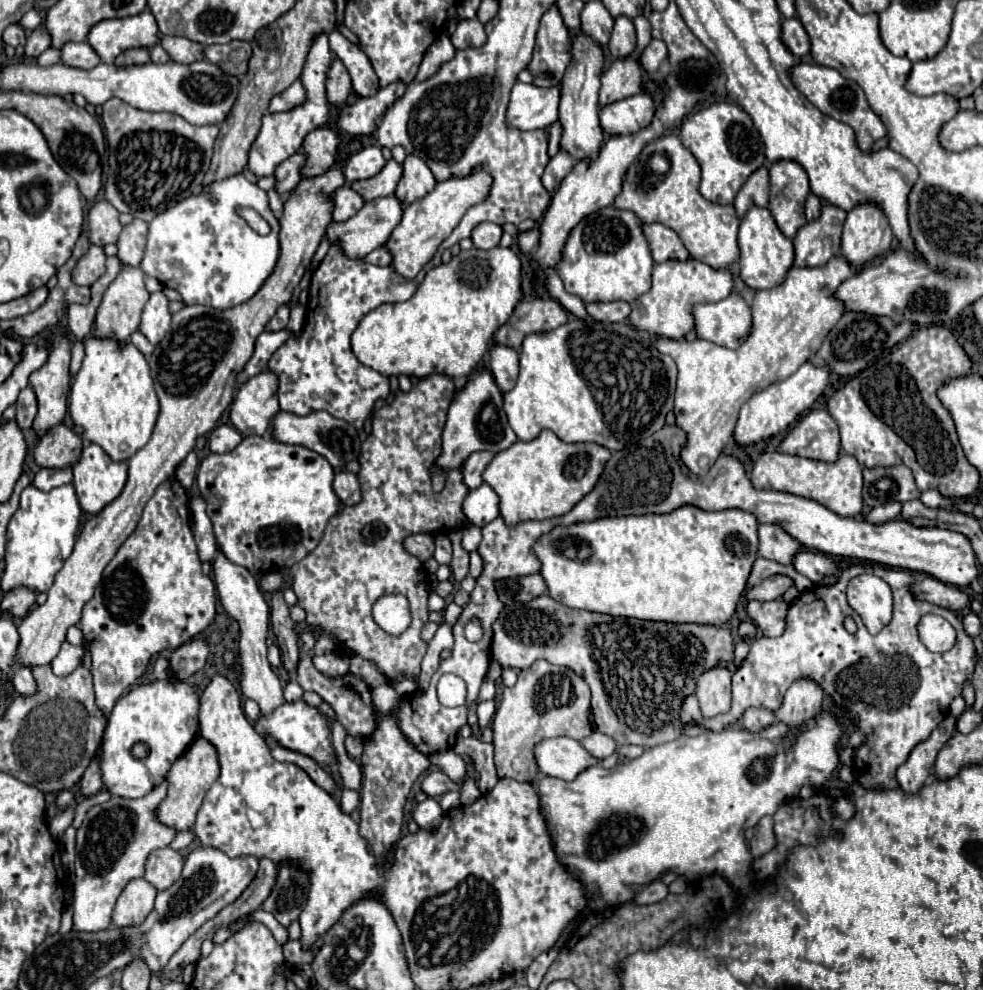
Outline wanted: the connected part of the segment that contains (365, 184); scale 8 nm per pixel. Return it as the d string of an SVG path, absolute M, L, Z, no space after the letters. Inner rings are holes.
M388 160L386 166L376 176L350 182L350 188L356 190L366 202L370 202L374 198L394 194L400 176L402 176L402 166L396 160Z

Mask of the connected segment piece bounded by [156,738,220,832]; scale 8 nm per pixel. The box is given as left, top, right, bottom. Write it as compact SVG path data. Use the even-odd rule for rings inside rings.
M198 738L188 748L188 752L180 760L176 760L168 770L164 778L168 782L168 792L166 792L166 798L156 808L156 820L162 822L164 826L174 828L176 832L190 830L204 796L210 790L210 786L216 782L218 774L220 774L220 766L216 764L216 750L204 738Z

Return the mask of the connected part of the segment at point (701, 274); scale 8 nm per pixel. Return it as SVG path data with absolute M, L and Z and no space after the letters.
M694 258L684 262L666 260L654 266L652 288L632 302L630 322L636 330L646 330L648 334L656 334L660 338L680 340L694 328L692 306L698 302L720 302L732 294L732 288L734 278L728 268L712 268Z

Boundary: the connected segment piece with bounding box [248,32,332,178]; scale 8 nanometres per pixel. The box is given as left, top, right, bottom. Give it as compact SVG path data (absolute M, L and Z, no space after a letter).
M320 32L312 40L304 70L300 74L300 82L302 82L302 86L306 90L304 102L294 106L292 110L286 110L286 112L266 114L264 120L262 120L260 134L258 134L258 138L254 140L254 144L250 148L248 166L258 178L274 174L274 170L278 168L280 162L284 162L286 158L290 158L292 154L296 154L302 148L304 136L308 132L312 132L314 128L320 128L320 126L324 126L328 122L330 106L328 106L328 100L326 100L326 72L330 68L330 62L332 62L332 52L330 52L330 46L328 46L328 34Z

